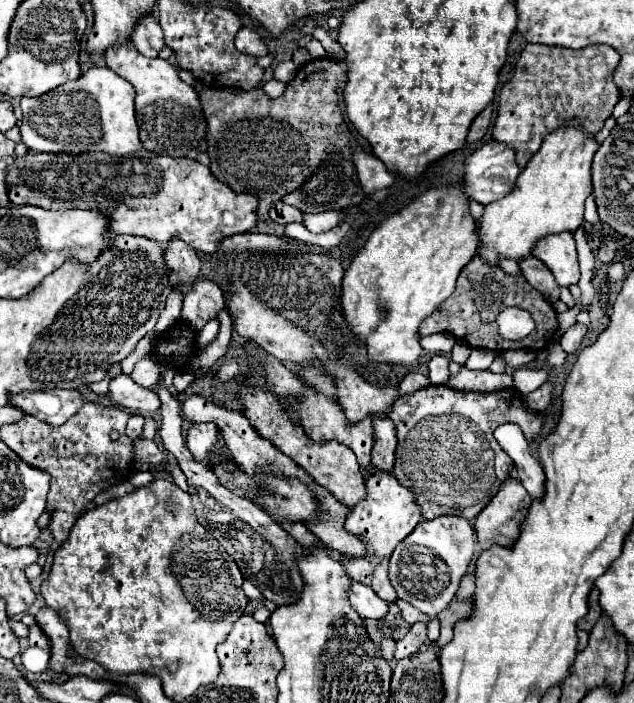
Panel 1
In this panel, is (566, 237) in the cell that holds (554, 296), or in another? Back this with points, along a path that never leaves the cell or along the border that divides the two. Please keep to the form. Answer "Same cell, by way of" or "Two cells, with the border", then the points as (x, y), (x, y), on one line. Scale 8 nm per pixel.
Two cells, with the border (531, 256), (541, 260), (546, 265), (546, 268), (554, 275), (556, 284), (561, 287)

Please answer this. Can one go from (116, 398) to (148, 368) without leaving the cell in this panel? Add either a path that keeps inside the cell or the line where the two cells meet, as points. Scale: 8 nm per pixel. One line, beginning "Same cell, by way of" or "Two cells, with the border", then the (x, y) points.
Two cells, with the border (130, 376), (130, 378), (132, 378), (132, 380), (134, 380), (134, 382), (137, 382), (140, 386), (154, 390)

